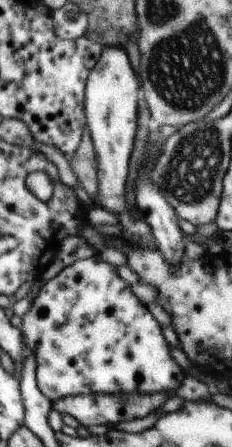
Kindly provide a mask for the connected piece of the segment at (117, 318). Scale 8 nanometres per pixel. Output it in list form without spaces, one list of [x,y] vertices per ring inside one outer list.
[[[99,254],[75,261],[43,284],[22,319],[21,328],[36,359],[38,388],[53,403],[86,394],[156,393],[176,389],[184,379],[179,366],[168,355],[166,341],[150,309],[118,275],[117,267],[102,261]]]

